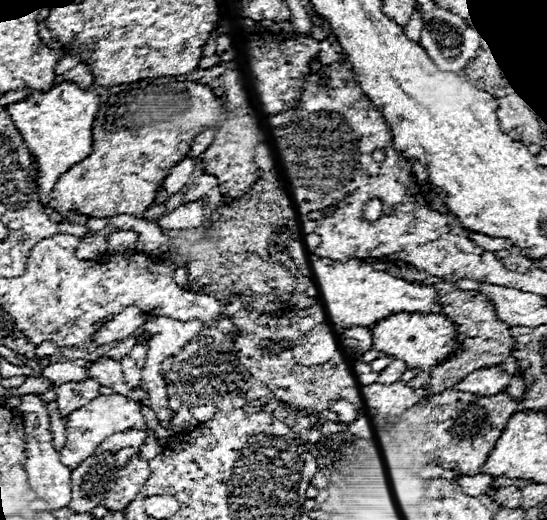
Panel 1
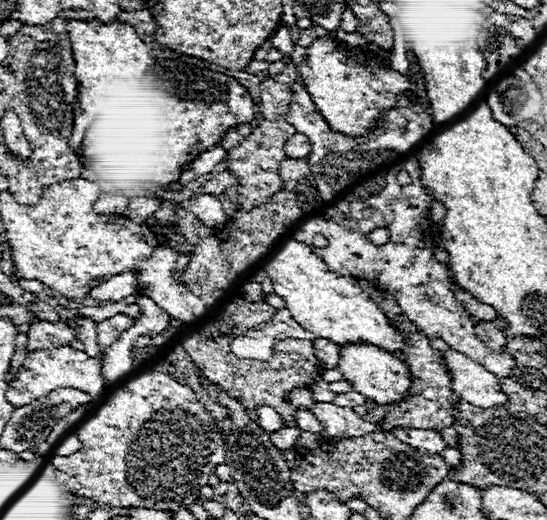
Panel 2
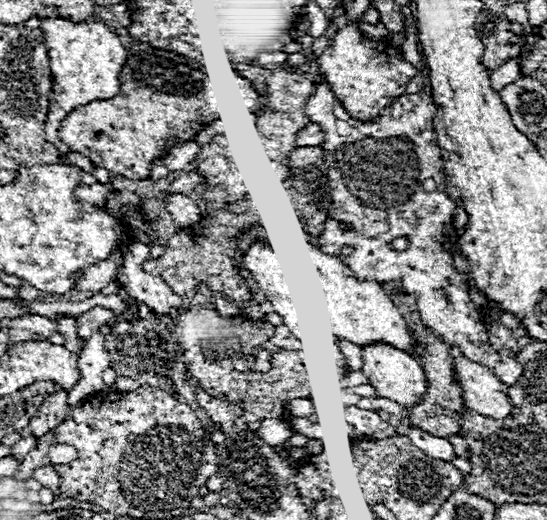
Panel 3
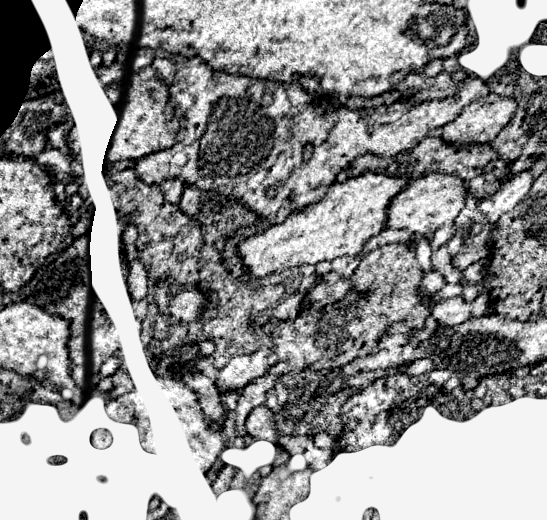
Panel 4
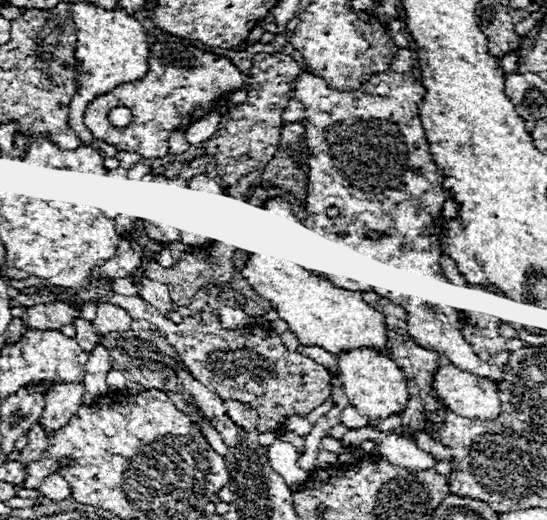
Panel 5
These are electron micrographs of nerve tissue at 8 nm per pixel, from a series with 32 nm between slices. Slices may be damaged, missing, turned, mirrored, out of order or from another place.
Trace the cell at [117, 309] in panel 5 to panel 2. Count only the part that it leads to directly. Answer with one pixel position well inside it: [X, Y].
[108, 331]

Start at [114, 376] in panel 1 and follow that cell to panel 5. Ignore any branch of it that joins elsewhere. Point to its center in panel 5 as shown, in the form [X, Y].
[86, 336]

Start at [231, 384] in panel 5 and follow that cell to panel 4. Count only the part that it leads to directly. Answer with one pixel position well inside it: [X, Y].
[346, 315]

